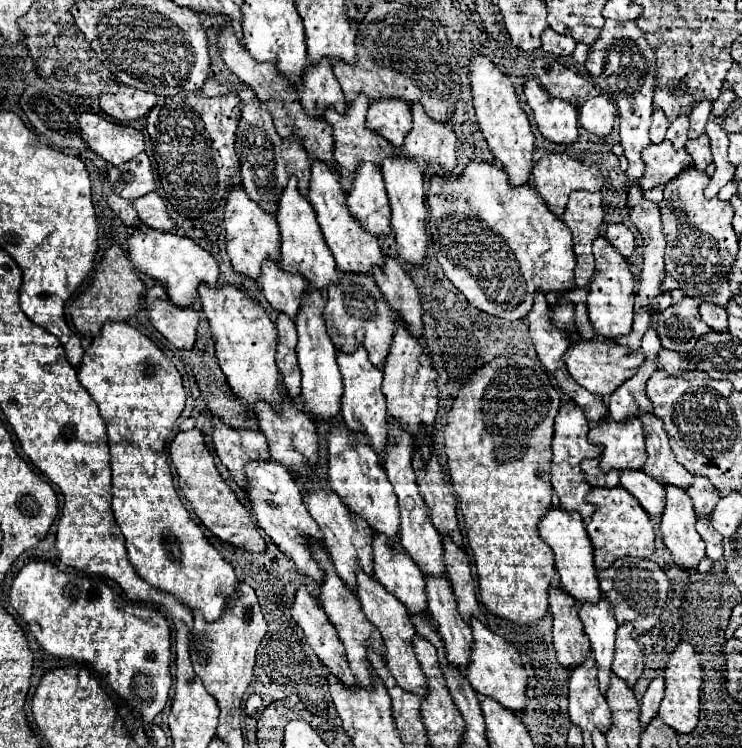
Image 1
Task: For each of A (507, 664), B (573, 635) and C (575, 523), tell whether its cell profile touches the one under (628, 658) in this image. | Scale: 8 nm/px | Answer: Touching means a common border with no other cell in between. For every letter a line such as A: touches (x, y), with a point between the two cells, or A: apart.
A: apart
B: apart
C: apart

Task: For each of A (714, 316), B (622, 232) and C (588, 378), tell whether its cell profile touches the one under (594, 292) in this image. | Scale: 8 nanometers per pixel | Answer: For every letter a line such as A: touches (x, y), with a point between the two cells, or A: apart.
A: apart
B: touches (614, 247)
C: touches (605, 338)

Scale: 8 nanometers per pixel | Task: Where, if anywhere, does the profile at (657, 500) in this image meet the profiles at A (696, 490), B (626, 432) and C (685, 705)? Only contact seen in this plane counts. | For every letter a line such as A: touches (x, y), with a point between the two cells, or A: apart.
A: apart
B: touches (630, 469)
C: apart

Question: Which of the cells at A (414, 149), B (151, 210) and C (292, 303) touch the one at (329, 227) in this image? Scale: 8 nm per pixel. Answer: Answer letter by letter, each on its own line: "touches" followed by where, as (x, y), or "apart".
A: apart
B: apart
C: apart

